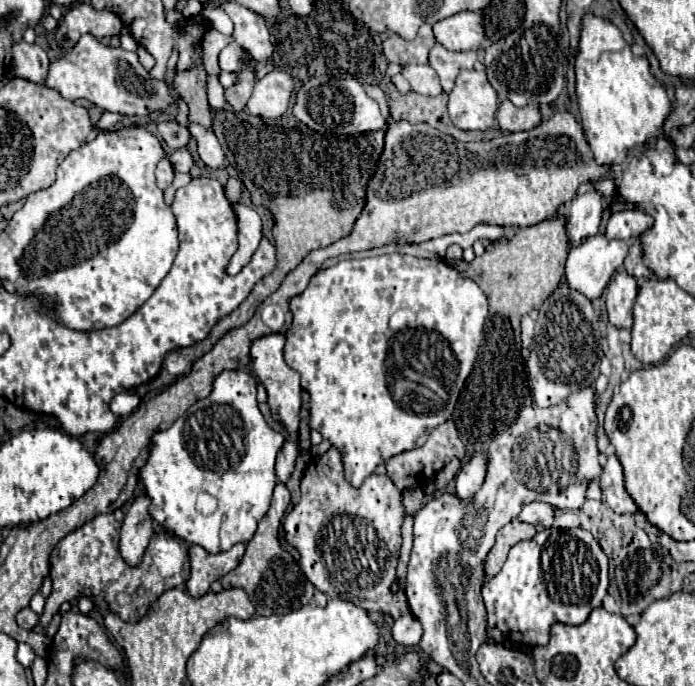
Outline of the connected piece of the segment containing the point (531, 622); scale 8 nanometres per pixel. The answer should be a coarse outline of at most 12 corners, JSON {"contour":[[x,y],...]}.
{"contour":[[583,528],[515,544],[483,584],[489,628],[543,646],[583,624],[607,562]]}

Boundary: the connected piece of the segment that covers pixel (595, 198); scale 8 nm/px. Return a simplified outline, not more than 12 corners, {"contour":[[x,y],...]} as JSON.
{"contour":[[575,196],[565,224],[569,242],[597,234],[605,198]]}

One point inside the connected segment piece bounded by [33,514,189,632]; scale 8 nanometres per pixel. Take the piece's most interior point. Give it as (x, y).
(86, 562)

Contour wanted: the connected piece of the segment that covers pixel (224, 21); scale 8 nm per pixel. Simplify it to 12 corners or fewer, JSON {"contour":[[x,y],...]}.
{"contour":[[207,8],[203,16],[223,34],[233,32],[231,18],[219,8]]}

